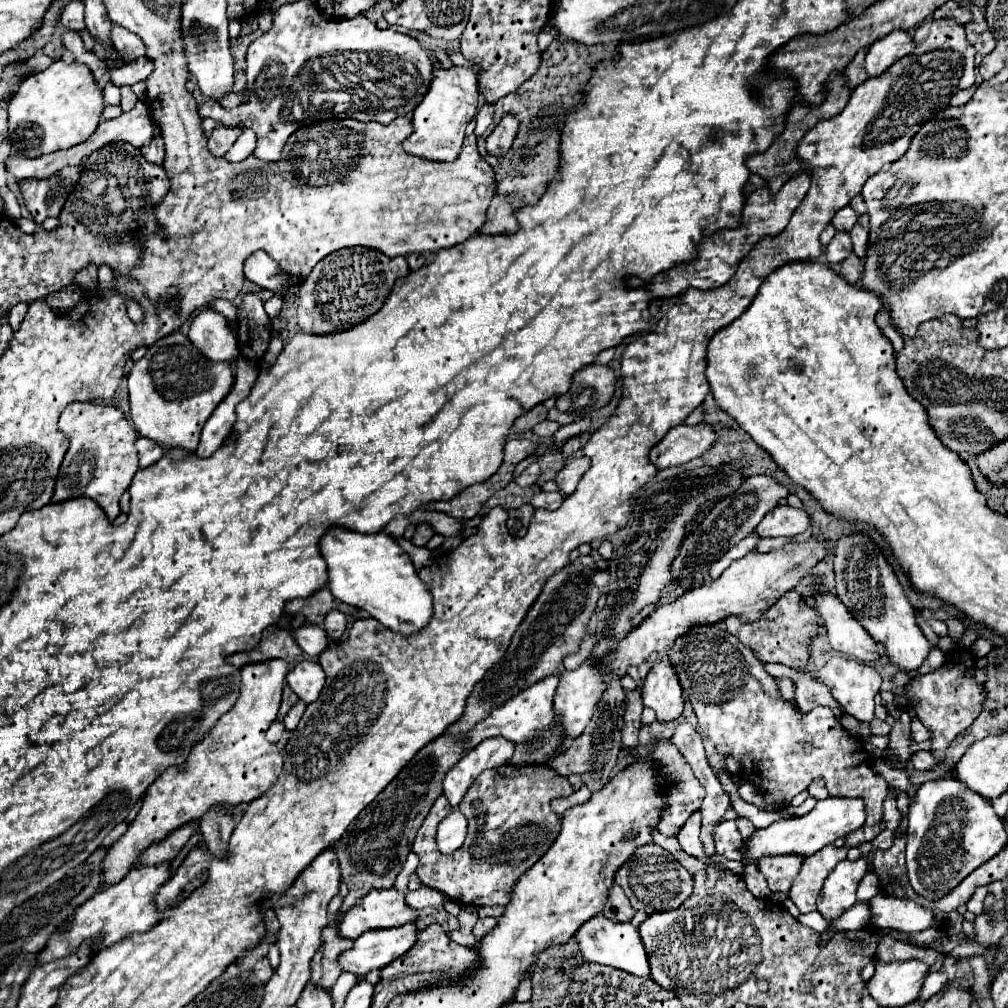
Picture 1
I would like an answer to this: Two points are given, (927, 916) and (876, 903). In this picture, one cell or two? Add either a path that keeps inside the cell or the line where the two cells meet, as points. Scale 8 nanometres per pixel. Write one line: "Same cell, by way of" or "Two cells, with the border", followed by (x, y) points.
Same cell, by way of (902, 913)

